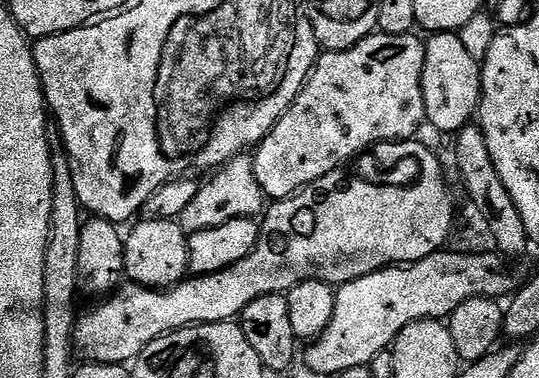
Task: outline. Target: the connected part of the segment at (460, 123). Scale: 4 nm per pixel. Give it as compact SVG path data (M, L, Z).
M455 32L434 33L427 38L424 47L424 70L422 71L422 95L424 116L427 124L440 133L455 135L468 126L477 116L480 107L481 62L466 51L462 39Z

